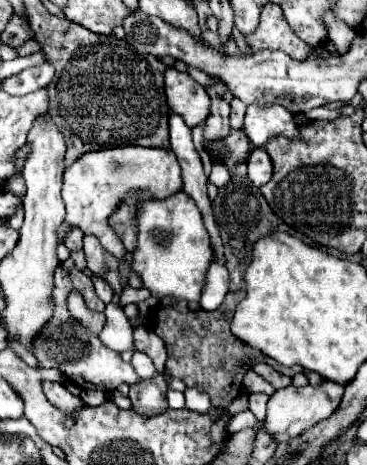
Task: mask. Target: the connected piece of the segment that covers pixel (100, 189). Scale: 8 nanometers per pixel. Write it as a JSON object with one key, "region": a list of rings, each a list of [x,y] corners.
{"region":[[[110,147],[84,153],[64,171],[62,199],[66,205],[66,219],[62,223],[62,229],[58,229],[58,241],[64,243],[74,227],[78,227],[84,235],[94,235],[108,253],[120,259],[120,276],[124,289],[128,287],[129,266],[124,261],[127,251],[116,231],[108,223],[110,215],[132,193],[136,195],[136,207],[140,207],[144,201],[166,199],[180,189],[182,189],[180,165],[172,151],[148,147]]]}

